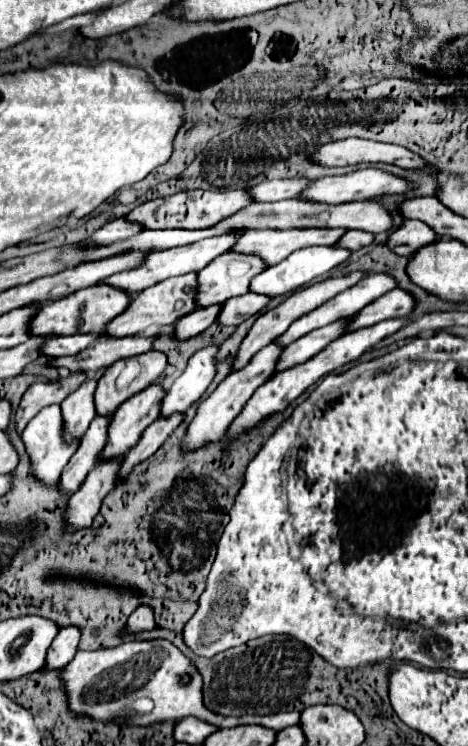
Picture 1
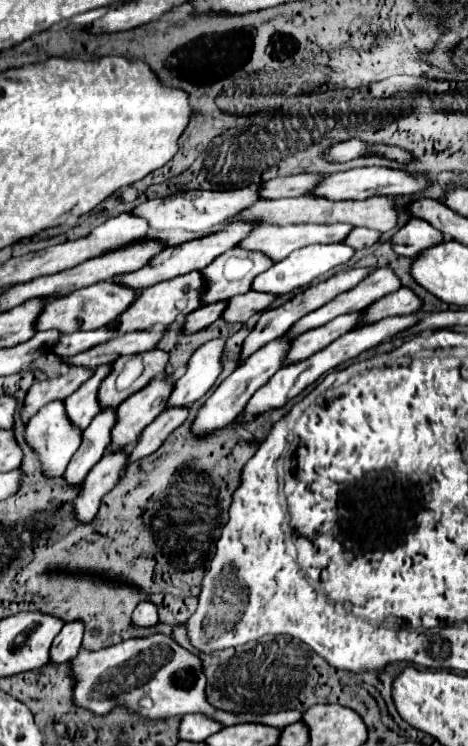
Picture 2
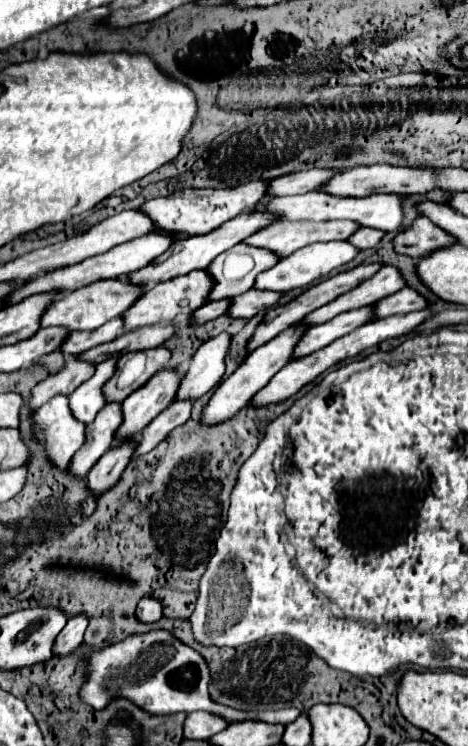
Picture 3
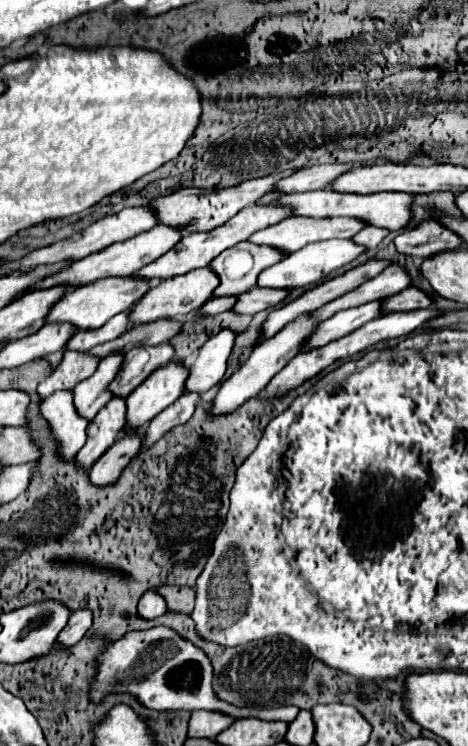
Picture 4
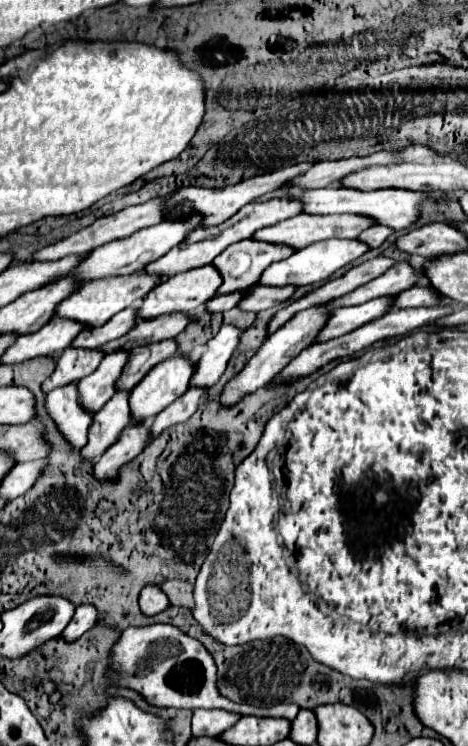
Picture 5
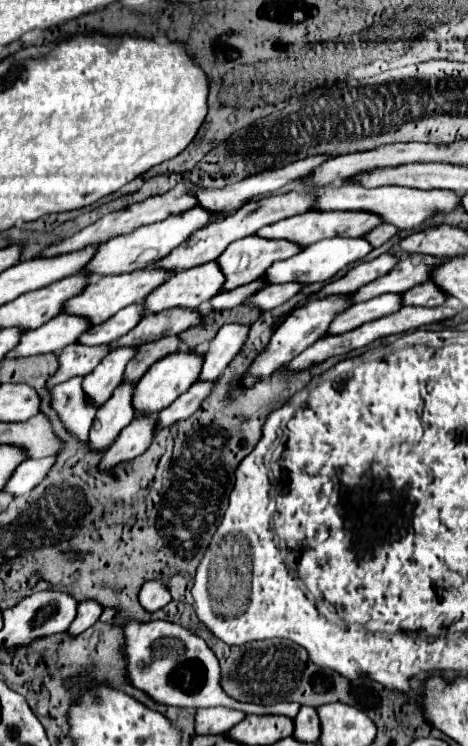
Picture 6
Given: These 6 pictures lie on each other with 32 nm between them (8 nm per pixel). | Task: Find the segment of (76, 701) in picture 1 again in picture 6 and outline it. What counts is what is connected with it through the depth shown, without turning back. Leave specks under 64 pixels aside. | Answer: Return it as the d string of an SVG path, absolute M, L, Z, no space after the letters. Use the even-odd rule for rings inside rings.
M128 620L124 624L126 634L126 656L130 680L136 688L148 692L156 702L182 706L182 708L210 708L210 706L226 706L236 708L246 714L282 714L296 718L300 704L296 702L280 702L274 706L262 704L244 704L232 700L222 684L220 684L220 662L216 654L208 648L208 644L188 628L168 622L168 620L150 620L136 622Z

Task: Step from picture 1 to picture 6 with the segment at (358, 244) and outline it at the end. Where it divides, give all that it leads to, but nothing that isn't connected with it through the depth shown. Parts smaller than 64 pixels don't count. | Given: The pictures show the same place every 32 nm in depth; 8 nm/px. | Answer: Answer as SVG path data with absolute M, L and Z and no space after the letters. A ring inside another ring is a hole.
M384 224L384 226L378 226L378 228L374 228L372 232L368 232L364 238L374 246L374 248L378 248L378 246L382 246L384 242L388 242L392 236L396 236L398 234L398 228L394 226L394 224Z

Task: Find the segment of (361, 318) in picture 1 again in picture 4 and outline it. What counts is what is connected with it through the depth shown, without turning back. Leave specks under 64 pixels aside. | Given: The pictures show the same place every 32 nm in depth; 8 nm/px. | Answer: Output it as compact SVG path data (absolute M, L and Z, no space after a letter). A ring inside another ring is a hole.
M412 286L404 292L398 292L396 296L390 296L384 300L384 314L386 312L404 312L404 310L416 310L416 308L432 308L434 298L426 294L424 290Z

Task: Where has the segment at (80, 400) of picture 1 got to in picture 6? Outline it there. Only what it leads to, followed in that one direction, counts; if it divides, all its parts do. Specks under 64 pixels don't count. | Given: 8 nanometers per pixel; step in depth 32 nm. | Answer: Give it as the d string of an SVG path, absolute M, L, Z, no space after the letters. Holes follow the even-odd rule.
M138 346L110 350L110 354L84 378L82 388L96 406L104 404L112 396L114 388L122 384L124 368L132 360L132 356L136 356L136 348Z

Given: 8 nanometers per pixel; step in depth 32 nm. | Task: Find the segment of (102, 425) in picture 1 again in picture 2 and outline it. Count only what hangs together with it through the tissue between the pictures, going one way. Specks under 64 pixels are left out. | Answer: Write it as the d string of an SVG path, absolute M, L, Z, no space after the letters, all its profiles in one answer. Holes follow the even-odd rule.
M104 408L92 424L84 430L84 440L78 452L72 456L68 468L66 468L66 480L72 486L78 486L84 482L86 474L92 470L92 466L104 456L108 444L112 442L110 432L116 426L116 408Z

